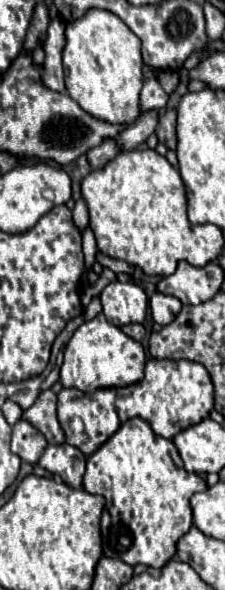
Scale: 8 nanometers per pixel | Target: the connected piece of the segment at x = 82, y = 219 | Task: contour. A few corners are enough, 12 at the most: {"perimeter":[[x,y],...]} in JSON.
{"perimeter":[[83,199],[75,203],[73,223],[81,233],[87,229],[89,215]]}

